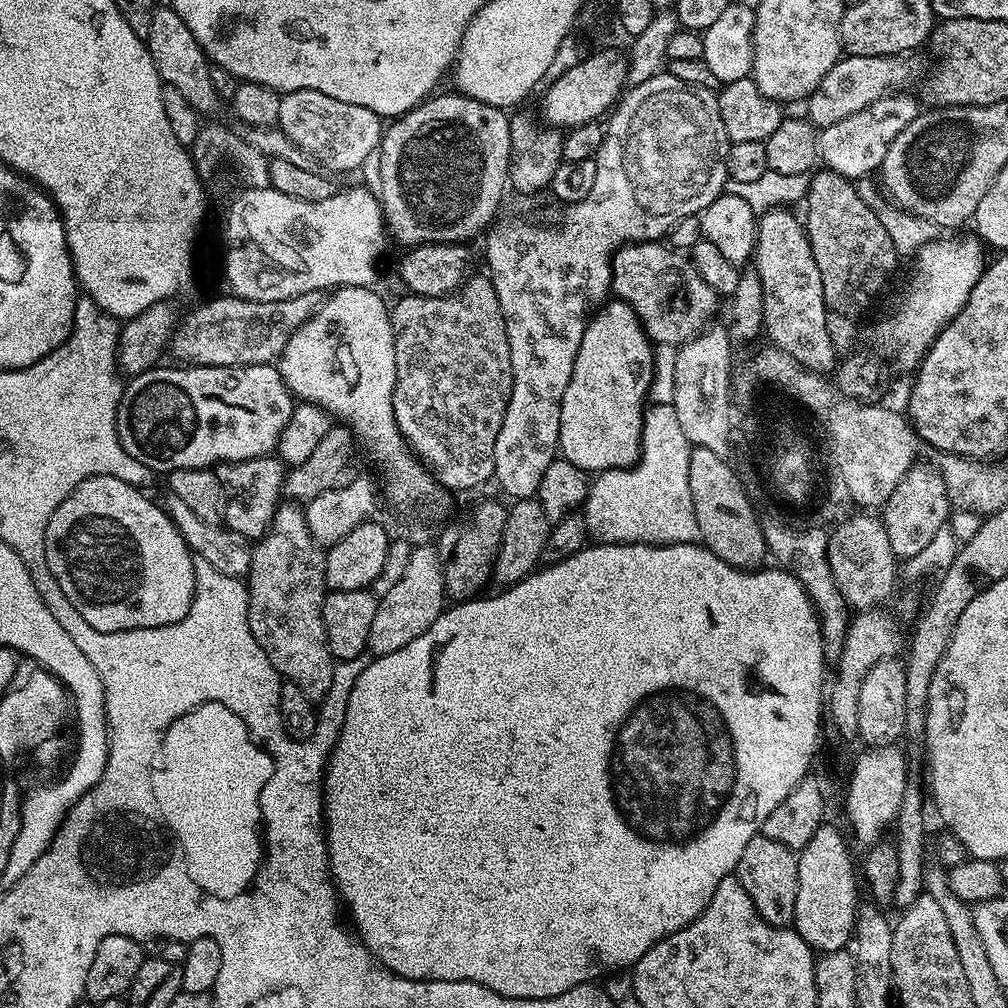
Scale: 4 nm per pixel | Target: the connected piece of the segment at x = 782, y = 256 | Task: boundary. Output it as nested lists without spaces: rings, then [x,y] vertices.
[[[787,207],[771,208],[759,217],[756,225],[756,250],[754,270],[762,282],[764,295],[764,327],[770,344],[790,354],[801,366],[810,371],[828,374],[838,364],[838,350],[830,342],[830,332],[826,330],[826,306],[822,298],[822,274],[818,274],[818,262],[810,250],[808,233],[804,230],[801,217]]]

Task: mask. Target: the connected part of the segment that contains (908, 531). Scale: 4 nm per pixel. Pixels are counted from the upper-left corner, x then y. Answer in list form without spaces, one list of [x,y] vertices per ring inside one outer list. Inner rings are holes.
[[[917,462],[894,486],[894,494],[882,506],[882,521],[890,540],[890,550],[901,561],[906,562],[918,554],[949,523],[950,505],[946,494],[946,484],[939,471],[931,463]]]

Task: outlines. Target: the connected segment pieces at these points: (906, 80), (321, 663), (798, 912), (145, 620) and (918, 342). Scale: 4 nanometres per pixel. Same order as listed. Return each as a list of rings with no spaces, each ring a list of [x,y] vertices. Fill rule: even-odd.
[[[905,54],[903,56],[850,56],[841,55],[830,70],[826,70],[826,78],[818,82],[812,95],[807,97],[807,119],[819,129],[840,122],[865,109],[871,102],[878,102],[883,96],[899,93],[902,88],[912,83],[923,70],[924,66],[919,55]]]
[[[284,502],[277,507],[267,532],[255,541],[246,577],[250,634],[266,650],[277,674],[296,684],[313,702],[329,695],[330,678],[338,675],[322,622],[325,555],[325,549],[310,534],[304,508]]]
[[[831,822],[821,824],[818,830],[814,830],[814,838],[810,838],[810,842],[806,842],[806,846],[799,849],[796,861],[798,862],[798,902],[794,902],[794,927],[796,933],[798,933],[799,936],[812,947],[812,949],[820,954],[847,949],[854,936],[856,917],[858,915],[858,903],[856,904],[856,876],[858,880],[858,868],[857,865],[856,868],[852,865],[852,852],[844,842],[843,834],[840,833]]]
[[[95,476],[86,478],[66,499],[54,510],[50,518],[50,526],[46,526],[46,562],[50,566],[50,574],[58,578],[58,586],[62,586],[62,594],[74,602],[74,610],[94,626],[94,630],[103,632],[121,632],[122,630],[134,630],[135,628],[153,628],[154,626],[170,626],[174,622],[182,622],[192,605],[192,599],[196,593],[196,575],[194,574],[194,557],[188,550],[188,543],[182,538],[182,534],[176,528],[176,523],[168,517],[159,503],[156,504],[148,496],[143,496],[141,489],[134,484],[122,482],[122,478],[113,476]]]
[[[975,235],[961,240],[937,238],[920,247],[915,253],[916,265],[908,280],[908,289],[900,300],[893,316],[888,316],[876,328],[876,344],[892,356],[896,352],[896,364],[900,368],[915,369],[924,359],[928,348],[938,338],[941,330],[966,306],[970,290],[978,282],[986,267],[985,249]]]

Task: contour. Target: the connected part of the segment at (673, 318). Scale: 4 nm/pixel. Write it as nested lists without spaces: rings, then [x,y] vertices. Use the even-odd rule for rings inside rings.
[[[641,242],[639,244],[626,244],[616,251],[612,258],[612,287],[615,299],[624,300],[635,310],[648,339],[657,345],[671,344],[679,346],[688,340],[699,336],[705,328],[713,323],[712,315],[716,312],[718,293],[713,288],[706,286],[692,265],[691,259],[680,252],[671,252],[664,242]]]

